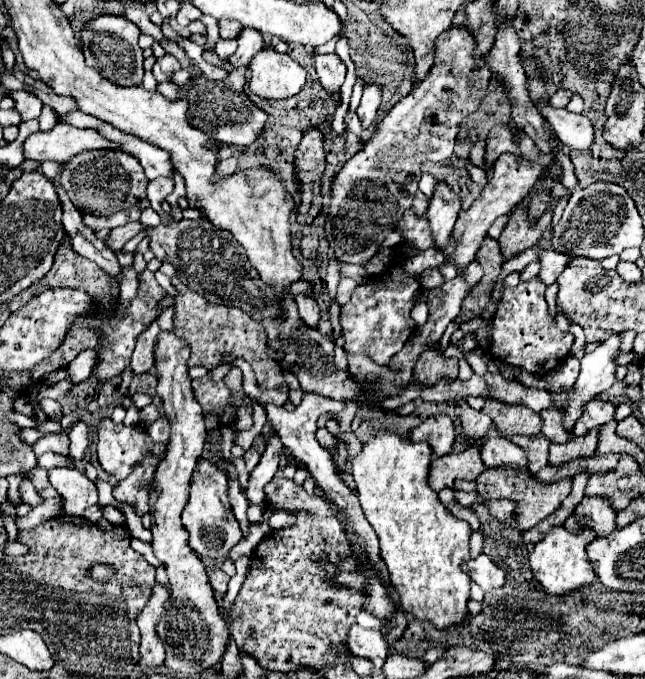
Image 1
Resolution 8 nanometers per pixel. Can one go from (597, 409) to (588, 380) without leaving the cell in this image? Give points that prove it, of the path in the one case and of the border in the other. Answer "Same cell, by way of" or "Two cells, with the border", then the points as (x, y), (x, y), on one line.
Two cells, with the border (573, 430), (575, 428), (576, 422), (581, 418), (582, 408), (584, 407), (584, 404), (587, 404), (589, 401), (592, 401), (592, 398), (600, 397)

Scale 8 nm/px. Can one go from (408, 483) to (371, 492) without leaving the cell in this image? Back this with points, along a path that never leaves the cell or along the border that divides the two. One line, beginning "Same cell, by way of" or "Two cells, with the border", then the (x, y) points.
Same cell, by way of (396, 483), (387, 491)

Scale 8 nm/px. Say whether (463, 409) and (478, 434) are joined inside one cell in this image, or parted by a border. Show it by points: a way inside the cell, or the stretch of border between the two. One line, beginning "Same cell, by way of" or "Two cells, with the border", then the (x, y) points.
Same cell, by way of (475, 428)

